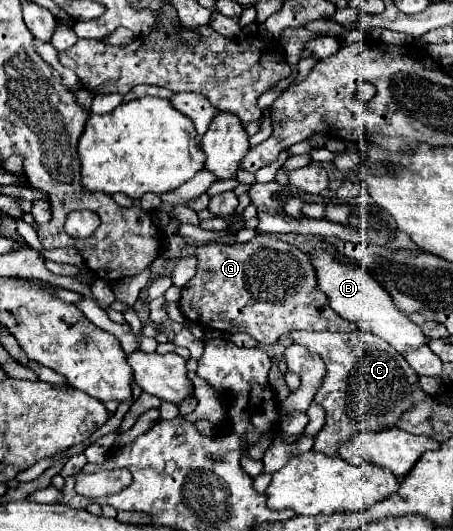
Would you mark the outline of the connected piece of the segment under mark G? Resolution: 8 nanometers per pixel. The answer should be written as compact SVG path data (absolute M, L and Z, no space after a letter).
M256 235L248 243L206 243L196 249L198 269L196 275L182 287L182 297L178 301L182 315L202 327L234 335L248 333L260 345L276 343L290 329L310 329L310 331L356 331L356 323L342 319L330 305L326 295L320 291L316 281L316 269L310 257L298 247L284 243L270 235Z

